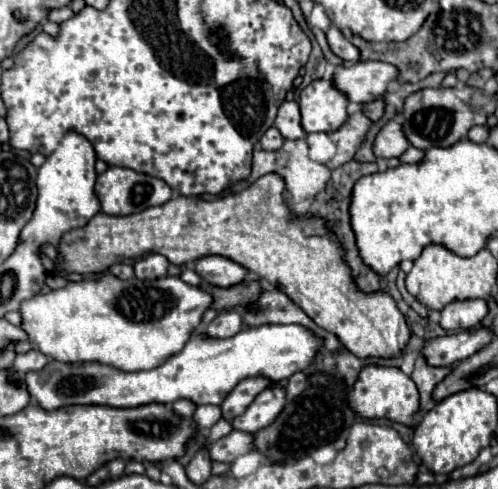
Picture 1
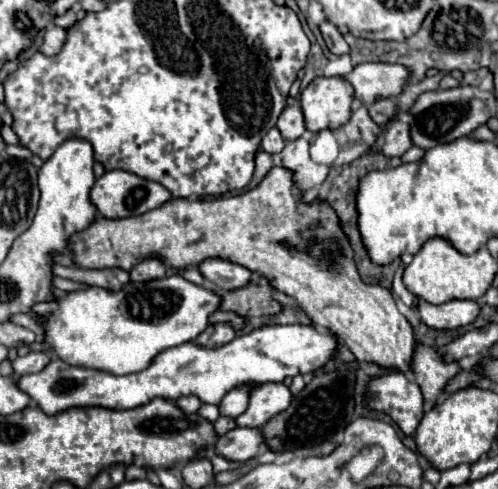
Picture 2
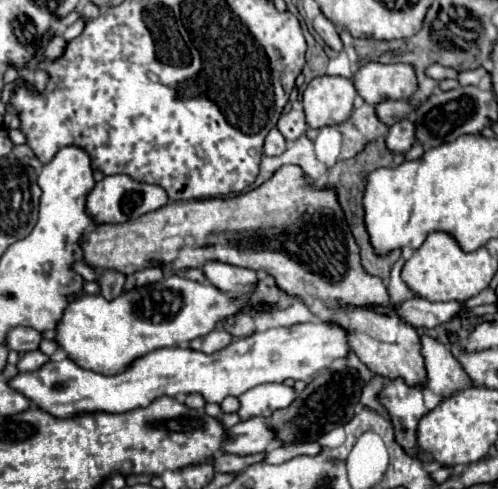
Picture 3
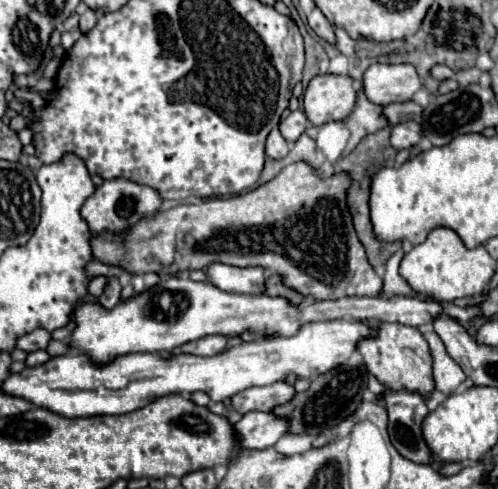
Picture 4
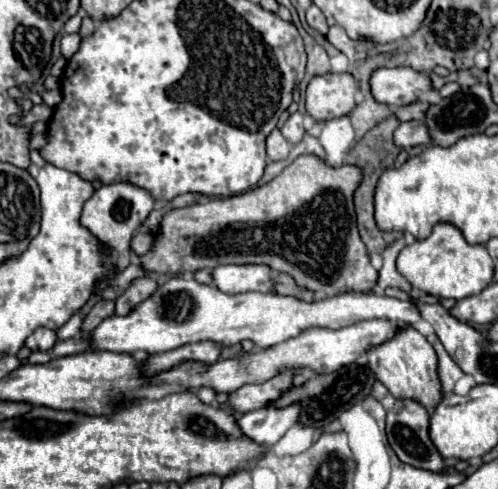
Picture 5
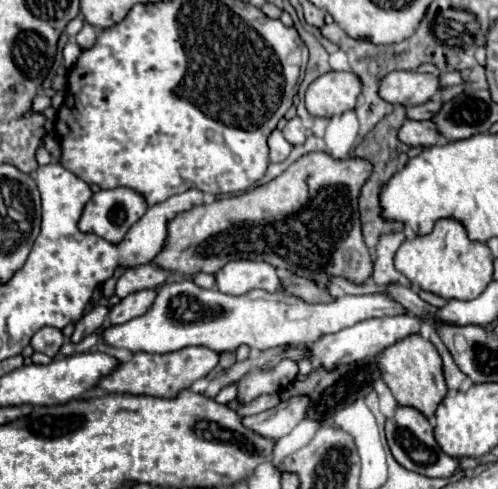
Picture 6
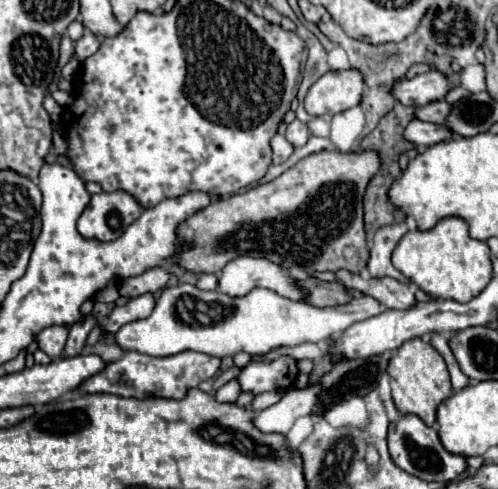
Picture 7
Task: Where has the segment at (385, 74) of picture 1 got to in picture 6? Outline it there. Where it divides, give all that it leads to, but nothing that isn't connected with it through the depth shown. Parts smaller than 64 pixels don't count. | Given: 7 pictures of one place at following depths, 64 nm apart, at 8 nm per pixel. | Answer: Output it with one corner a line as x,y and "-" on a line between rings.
390,72
380,82
380,96
390,104
402,104
406,108
428,102
440,92
440,80
434,74
420,72

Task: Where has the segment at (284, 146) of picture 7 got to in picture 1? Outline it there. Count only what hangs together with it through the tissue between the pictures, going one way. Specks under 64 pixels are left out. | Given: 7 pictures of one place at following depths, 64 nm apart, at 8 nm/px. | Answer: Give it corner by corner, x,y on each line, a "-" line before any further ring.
272,126
272,128
268,128
268,132
264,132
264,136
260,138
260,144
264,150
280,150
284,144
284,138
278,132
278,128

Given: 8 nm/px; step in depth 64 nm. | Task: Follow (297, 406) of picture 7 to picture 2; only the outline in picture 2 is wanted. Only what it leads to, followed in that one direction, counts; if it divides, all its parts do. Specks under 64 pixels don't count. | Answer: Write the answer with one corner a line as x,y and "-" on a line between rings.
236,426
234,430
226,432
218,438
216,450
228,460
234,462
246,462
258,454
258,450
264,446
264,436
260,428
248,428
248,426

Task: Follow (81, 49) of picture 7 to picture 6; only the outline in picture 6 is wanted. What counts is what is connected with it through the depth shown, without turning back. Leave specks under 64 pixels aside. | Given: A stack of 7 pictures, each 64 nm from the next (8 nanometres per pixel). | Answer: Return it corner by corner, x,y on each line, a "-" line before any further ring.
86,24
74,40
76,40
76,44
78,44
82,50
88,50
88,48
92,48
92,46
94,46
96,38
98,38
98,30
96,30
96,28
92,28
90,24

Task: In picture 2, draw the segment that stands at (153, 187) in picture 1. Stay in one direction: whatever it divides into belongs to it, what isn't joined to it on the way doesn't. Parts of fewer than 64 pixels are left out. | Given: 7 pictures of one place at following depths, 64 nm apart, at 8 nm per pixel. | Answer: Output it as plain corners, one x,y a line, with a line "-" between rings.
124,170
106,172
102,178
96,180
96,184
90,192
90,200
96,206
98,214
104,218
112,218
112,220
128,218
128,216
140,216
152,208
158,208
160,204
168,202
170,198
172,198
170,192
162,184
152,182
152,180
144,180
144,178
130,174
130,172
124,172

